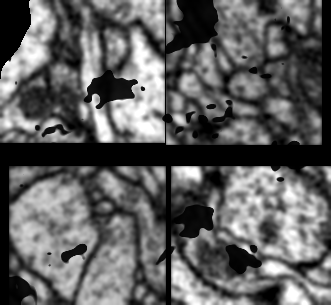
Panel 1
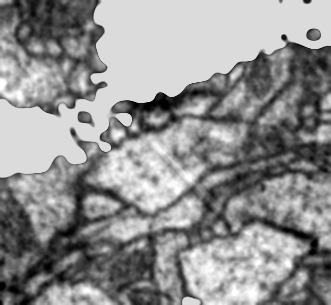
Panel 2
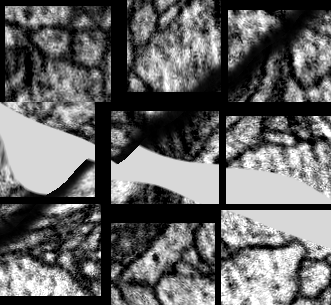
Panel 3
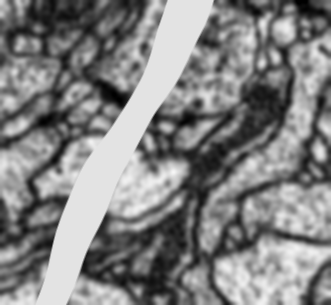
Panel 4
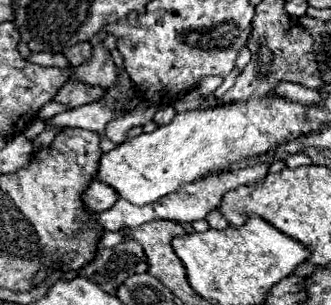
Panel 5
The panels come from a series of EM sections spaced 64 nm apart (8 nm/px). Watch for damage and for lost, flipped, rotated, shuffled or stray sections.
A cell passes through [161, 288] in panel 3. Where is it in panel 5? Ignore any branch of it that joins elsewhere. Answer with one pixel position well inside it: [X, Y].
[234, 268]

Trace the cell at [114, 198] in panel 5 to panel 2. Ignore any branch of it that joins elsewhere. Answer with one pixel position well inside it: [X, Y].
[96, 204]

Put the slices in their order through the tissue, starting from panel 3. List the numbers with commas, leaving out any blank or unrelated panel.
3, 4, 1, 2, 5

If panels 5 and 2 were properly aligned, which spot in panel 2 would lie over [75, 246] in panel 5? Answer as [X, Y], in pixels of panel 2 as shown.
[80, 250]

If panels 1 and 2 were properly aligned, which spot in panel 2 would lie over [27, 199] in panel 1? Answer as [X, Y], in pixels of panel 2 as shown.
[209, 296]

